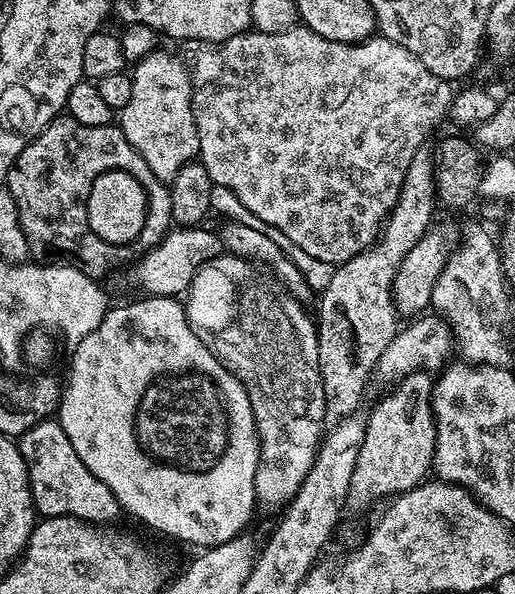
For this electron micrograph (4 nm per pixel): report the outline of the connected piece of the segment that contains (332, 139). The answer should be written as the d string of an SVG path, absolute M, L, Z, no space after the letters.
M304 24L293 26L290 30L283 32L246 32L244 34L236 34L228 38L226 42L220 43L219 48L216 45L209 44L194 56L191 61L191 77L193 80L193 115L195 116L195 128L199 136L199 148L197 153L199 161L203 164L203 168L207 168L209 178L213 181L214 186L222 186L223 188L231 188L231 192L235 192L235 196L239 196L239 200L243 200L243 204L247 204L247 208L251 208L251 212L255 212L255 216L259 216L259 220L266 222L268 226L275 227L279 232L283 232L283 236L290 238L294 244L299 244L299 248L303 248L303 252L307 252L307 256L317 258L321 262L330 264L340 264L351 260L355 255L368 250L371 245L378 239L378 235L382 233L382 227L385 225L386 219L393 210L393 206L397 202L400 194L400 188L403 184L404 174L407 172L408 165L411 164L411 158L415 156L415 152L420 146L426 145L427 137L437 125L449 113L449 102L453 99L455 90L446 79L435 76L425 67L419 59L411 52L407 52L407 48L403 48L399 44L395 44L389 38L374 36L366 38L364 42L336 42L335 40L327 40L323 36L319 36L315 32L311 32Z

